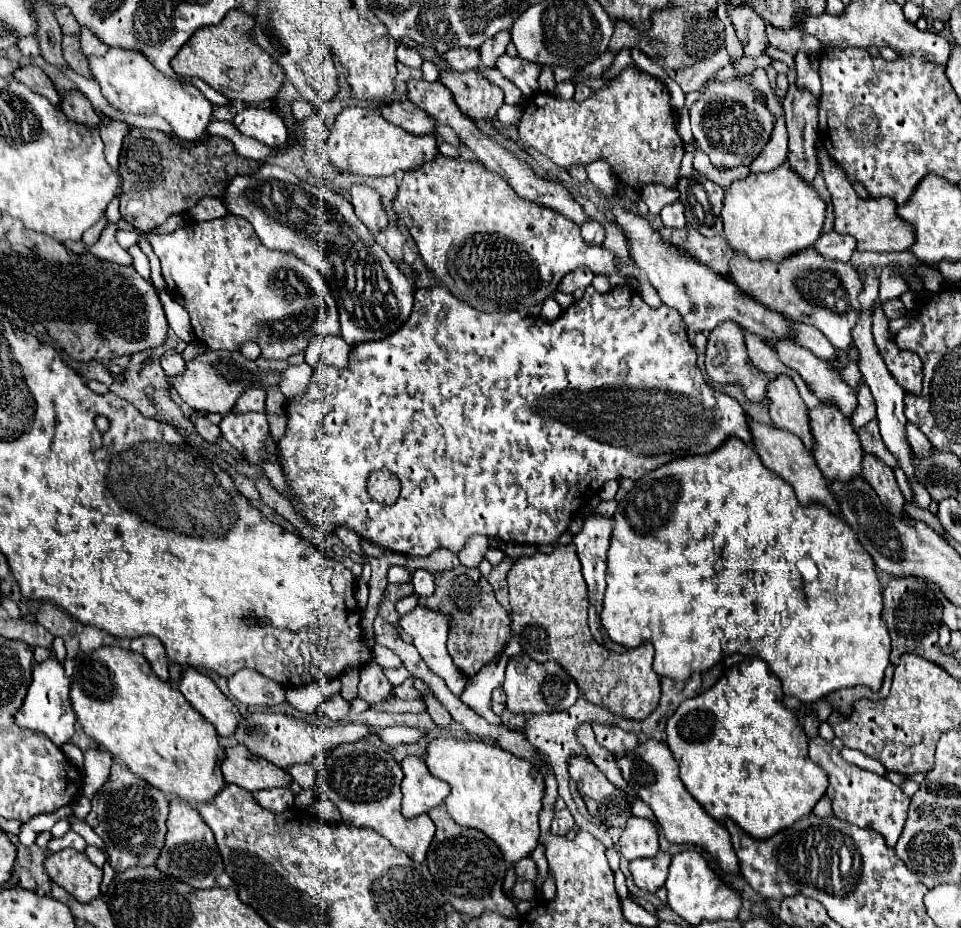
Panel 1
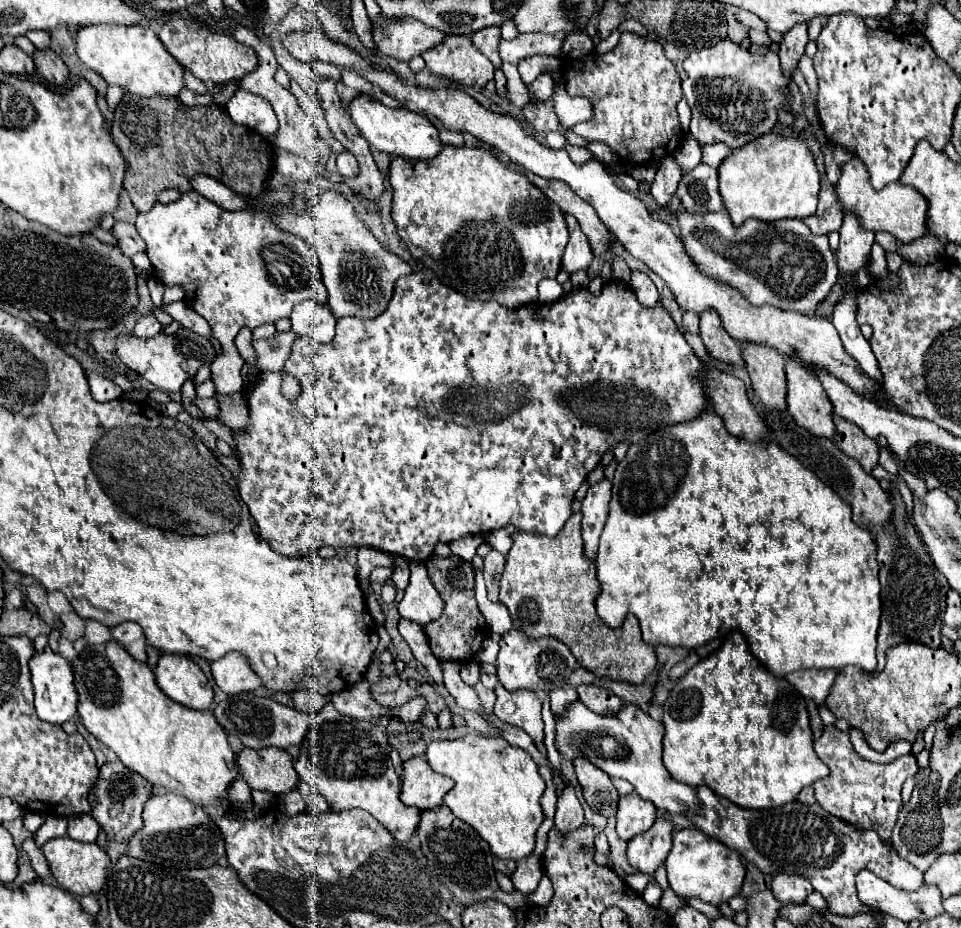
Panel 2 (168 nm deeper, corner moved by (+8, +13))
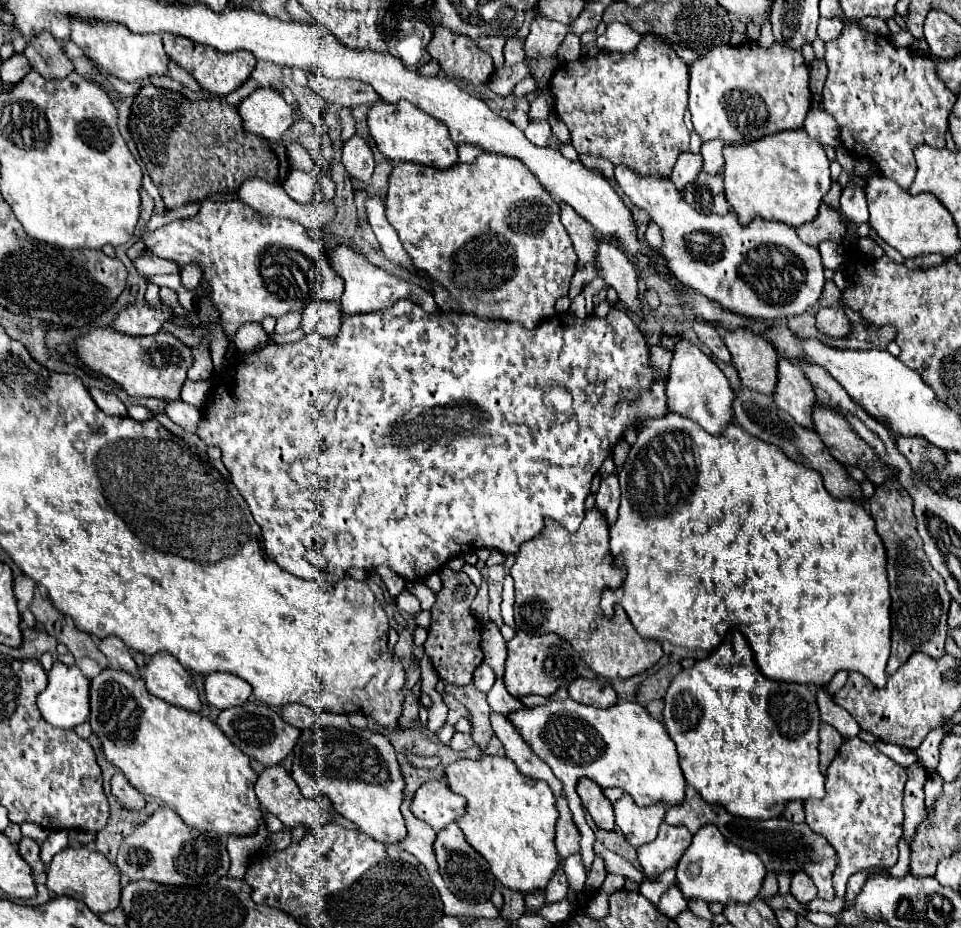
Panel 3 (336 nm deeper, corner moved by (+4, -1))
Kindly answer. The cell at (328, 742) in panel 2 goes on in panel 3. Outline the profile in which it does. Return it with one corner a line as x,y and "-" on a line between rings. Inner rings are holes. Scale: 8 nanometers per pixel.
320,712
318,722
312,728
302,730
294,748
292,778
304,796
316,798
318,794
324,794
340,816
354,822
360,832
378,842
400,844
408,836
400,814
404,778
394,746
378,732
350,726
344,714

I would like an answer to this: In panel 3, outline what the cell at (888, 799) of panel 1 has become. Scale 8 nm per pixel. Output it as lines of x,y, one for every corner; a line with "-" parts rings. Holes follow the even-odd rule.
846,738
832,760
832,764
826,770
826,796
822,800
810,798
804,802
806,812
806,824
828,838
828,842
836,848
838,854
838,866
834,872
834,890
838,898
844,898
846,882
852,874
866,870
866,868
892,868
898,860
898,840
902,836
902,790
906,784
906,768
892,762
888,756
880,754
872,744
862,742
860,738

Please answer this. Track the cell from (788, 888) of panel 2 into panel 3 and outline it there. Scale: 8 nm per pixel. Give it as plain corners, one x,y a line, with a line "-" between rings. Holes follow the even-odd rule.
798,872
798,874
792,876
790,894
802,904
810,904
816,898
816,886
804,872

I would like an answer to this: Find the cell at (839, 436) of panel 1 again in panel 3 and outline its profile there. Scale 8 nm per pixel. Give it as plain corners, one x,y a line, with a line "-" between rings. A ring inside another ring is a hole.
782,356
778,362
778,384
776,384
774,402
784,412
788,412
800,426
814,430
812,428
812,410
818,404
816,392
812,390
812,384
808,380
804,380
800,366
788,362

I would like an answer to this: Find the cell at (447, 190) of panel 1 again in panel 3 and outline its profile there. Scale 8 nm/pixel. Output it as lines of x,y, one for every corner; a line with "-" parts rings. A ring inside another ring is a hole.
482,152
472,164
456,164
448,170
400,162
390,174
384,204
386,218
398,232
412,262
440,282
468,314
536,328
542,318
554,316
556,300
568,294
578,258
560,222
560,204
514,158

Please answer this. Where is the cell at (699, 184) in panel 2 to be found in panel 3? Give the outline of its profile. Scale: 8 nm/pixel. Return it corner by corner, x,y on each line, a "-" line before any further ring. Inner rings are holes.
704,172
698,174
694,182
686,186
682,192
684,200
702,214
728,214
728,202
724,198
724,180
722,176
708,176

